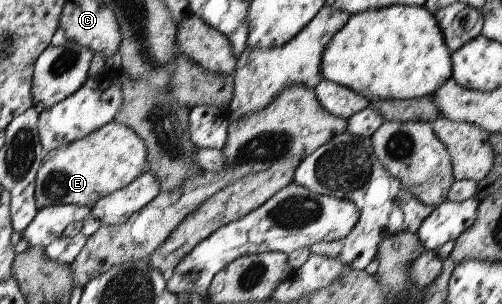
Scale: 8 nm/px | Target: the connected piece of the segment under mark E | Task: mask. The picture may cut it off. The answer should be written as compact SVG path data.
M109 122L86 138L52 151L42 159L36 177L37 206L75 204L92 209L105 196L138 180L148 168L149 150L145 141L132 128Z

